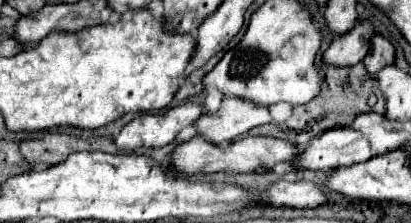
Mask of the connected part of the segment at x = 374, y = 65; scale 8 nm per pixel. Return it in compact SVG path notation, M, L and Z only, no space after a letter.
M375 35L371 39L371 51L363 59L367 71L373 75L381 71L385 65L391 65L393 61L395 61L395 47L391 45L391 41L385 39L383 35Z

